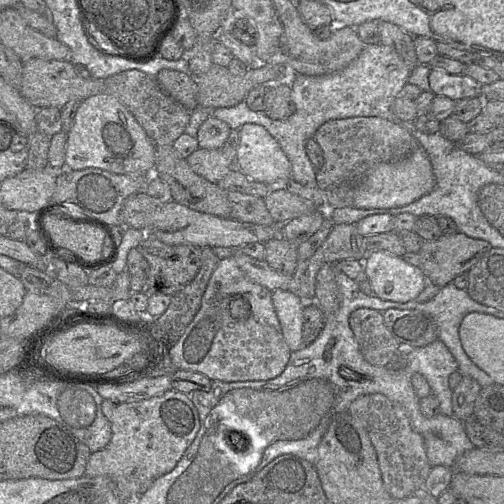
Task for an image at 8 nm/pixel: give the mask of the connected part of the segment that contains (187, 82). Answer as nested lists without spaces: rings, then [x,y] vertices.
[[[163,69],[156,75],[156,80],[163,91],[189,111],[193,111],[199,106],[196,80],[190,74]]]

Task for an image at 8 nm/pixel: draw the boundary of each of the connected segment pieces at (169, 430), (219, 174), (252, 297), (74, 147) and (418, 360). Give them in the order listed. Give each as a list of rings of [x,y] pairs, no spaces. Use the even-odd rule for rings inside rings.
[[[173,389],[136,402],[115,403],[103,400],[101,410],[111,425],[111,439],[104,448],[90,454],[85,476],[111,479],[124,502],[133,502],[145,493],[157,478],[172,471],[199,430],[198,412],[188,394]]]
[[[198,148],[186,158],[190,168],[199,176],[205,178],[209,182],[218,183],[233,167],[235,162],[229,160],[221,149],[203,149]]]
[[[233,255],[220,259],[203,293],[197,314],[181,337],[168,346],[167,355],[174,368],[200,373],[211,381],[221,382],[263,381],[278,377],[284,371],[291,351],[283,338],[271,294],[269,289],[257,284],[245,275]],[[238,297],[244,298],[250,306],[249,315],[239,320],[231,317],[228,308],[230,301]]]
[[[99,93],[81,100],[66,136],[67,169],[99,168],[116,174],[153,174],[156,145],[132,113],[110,94]]]
[[[439,339],[423,347],[403,348],[405,352],[405,365],[410,364],[412,373],[419,373],[427,380],[432,394],[435,395],[440,404],[440,413],[445,416],[453,416],[452,390],[449,386],[449,376],[458,371],[458,363],[447,346]]]

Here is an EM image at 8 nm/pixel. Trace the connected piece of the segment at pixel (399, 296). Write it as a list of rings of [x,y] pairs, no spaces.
[[[385,251],[369,252],[363,264],[375,295],[386,301],[415,300],[427,284],[420,268]]]

